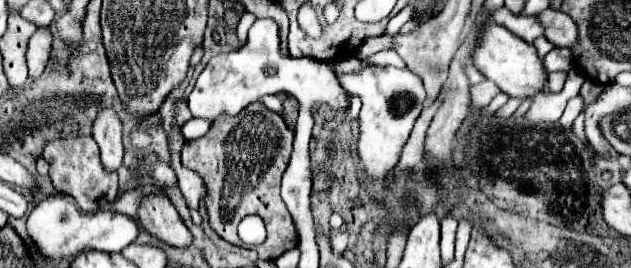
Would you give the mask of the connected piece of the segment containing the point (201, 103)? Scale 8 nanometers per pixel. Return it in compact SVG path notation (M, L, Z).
M271 18L255 20L249 30L247 44L239 50L217 54L209 60L199 74L193 92L189 94L189 110L193 118L205 118L209 122L221 116L235 116L251 102L257 102L265 94L289 92L301 104L301 120L311 120L311 106L317 102L329 104L335 112L343 112L349 106L349 94L339 86L335 74L327 62L313 58L285 58L279 52L279 28Z

